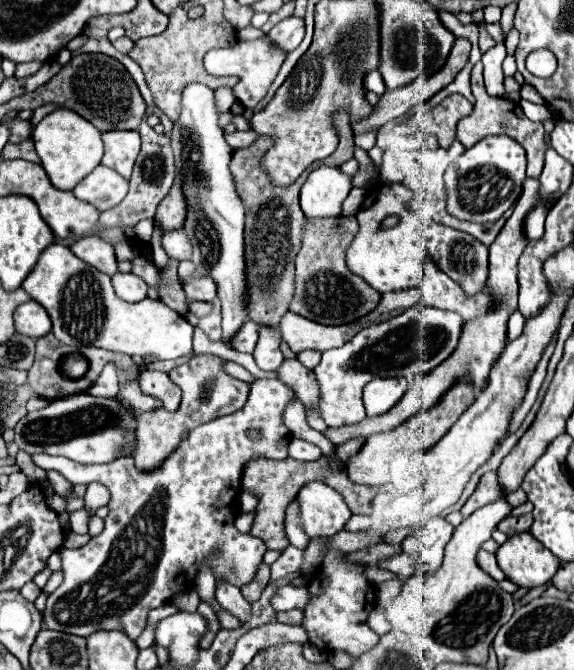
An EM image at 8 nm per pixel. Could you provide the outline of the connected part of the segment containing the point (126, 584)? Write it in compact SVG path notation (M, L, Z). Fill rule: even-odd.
M258 380L252 384L248 402L242 410L214 418L198 428L194 428L158 468L150 472L138 472L134 468L132 458L114 460L110 464L94 464L84 466L60 456L46 456L34 454L32 460L36 466L44 470L56 470L72 484L88 485L91 482L100 482L110 490L110 518L102 534L90 538L90 542L82 548L62 548L62 572L64 580L48 596L46 610L44 610L44 626L48 630L58 630L74 636L88 638L92 632L98 630L120 630L132 640L136 640L144 626L148 612L152 608L162 606L164 602L172 600L174 594L190 590L198 572L208 566L214 578L236 584L238 588L250 584L258 572L258 564L266 552L262 540L242 534L236 530L234 520L240 514L238 508L238 494L240 494L240 480L244 466L256 458L268 460L282 460L288 456L288 442L290 430L284 426L284 410L296 398L294 390L280 380ZM256 430L260 436L250 438L248 432ZM214 556L212 562L208 558Z

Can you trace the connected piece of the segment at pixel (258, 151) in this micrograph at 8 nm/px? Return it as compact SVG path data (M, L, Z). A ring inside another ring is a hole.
M258 136L248 148L234 150L230 160L230 172L234 178L236 192L246 208L246 228L244 228L244 246L246 246L246 302L248 318L258 326L274 328L280 318L288 312L290 300L294 296L294 258L302 244L302 228L306 222L304 212L298 204L298 192L308 176L306 170L294 184L288 188L276 188L266 180L266 174L258 166L262 154L266 152L266 142L272 142L270 136Z

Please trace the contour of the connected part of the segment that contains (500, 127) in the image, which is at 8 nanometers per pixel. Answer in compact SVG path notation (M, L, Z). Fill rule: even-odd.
M482 62L474 64L472 68L472 76L470 76L470 82L472 82L472 94L476 98L476 104L474 104L474 112L466 118L462 118L458 122L458 140L470 148L474 146L478 140L490 136L490 134L506 134L510 138L514 138L516 142L522 144L522 148L526 150L526 156L528 156L528 166L526 166L526 176L528 178L538 178L540 172L542 172L542 166L544 166L544 154L546 154L546 132L544 132L544 126L540 122L532 122L524 116L522 108L512 102L512 100L506 100L506 98L494 98L494 96L488 96L486 88L484 88L484 78L482 78Z

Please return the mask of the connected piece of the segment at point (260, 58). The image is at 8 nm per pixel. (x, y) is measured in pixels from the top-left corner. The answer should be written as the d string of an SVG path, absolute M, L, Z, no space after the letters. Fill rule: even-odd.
M264 34L258 40L236 42L234 46L228 46L228 48L210 50L204 58L204 66L214 76L236 76L238 84L232 88L234 98L246 110L252 110L266 96L266 92L268 92L270 84L274 82L284 58L286 56L282 56L282 52L278 52L278 48L274 48L274 44L270 44L270 40L266 40L266 34Z

